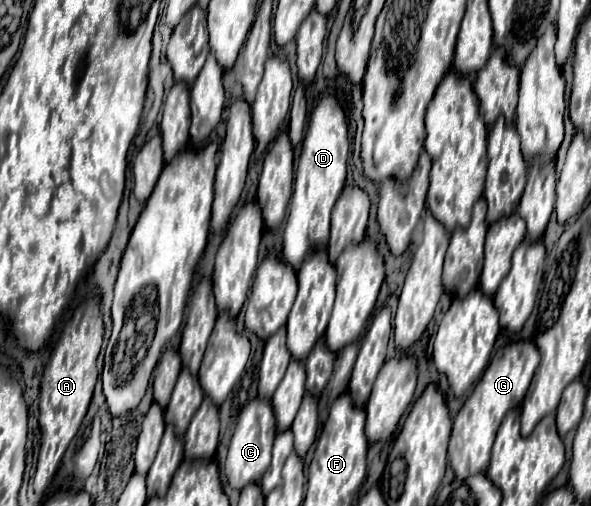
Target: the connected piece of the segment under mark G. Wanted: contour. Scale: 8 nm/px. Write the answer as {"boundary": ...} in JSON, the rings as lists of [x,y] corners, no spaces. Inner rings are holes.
{"boundary":[[[518,341],[503,348],[502,356],[494,355],[491,364],[487,366],[483,378],[477,382],[471,396],[465,400],[463,408],[453,420],[453,432],[449,442],[449,460],[457,476],[467,478],[487,468],[491,446],[495,442],[497,428],[507,414],[507,410],[515,408],[533,378],[533,372],[539,365],[539,351],[534,341]]]}

